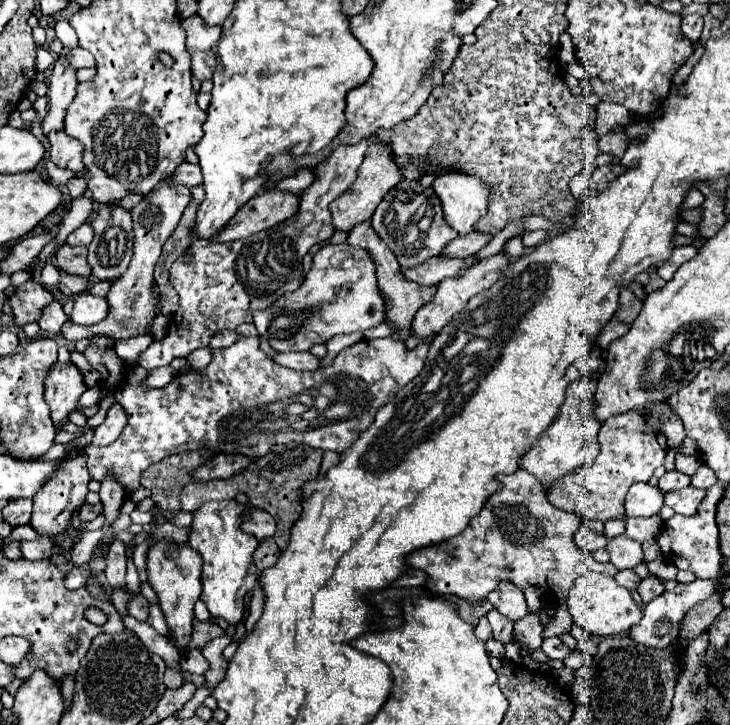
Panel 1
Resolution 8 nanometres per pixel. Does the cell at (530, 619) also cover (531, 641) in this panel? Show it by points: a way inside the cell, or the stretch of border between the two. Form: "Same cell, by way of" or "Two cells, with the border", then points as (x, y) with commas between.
Same cell, by way of (528, 630)

